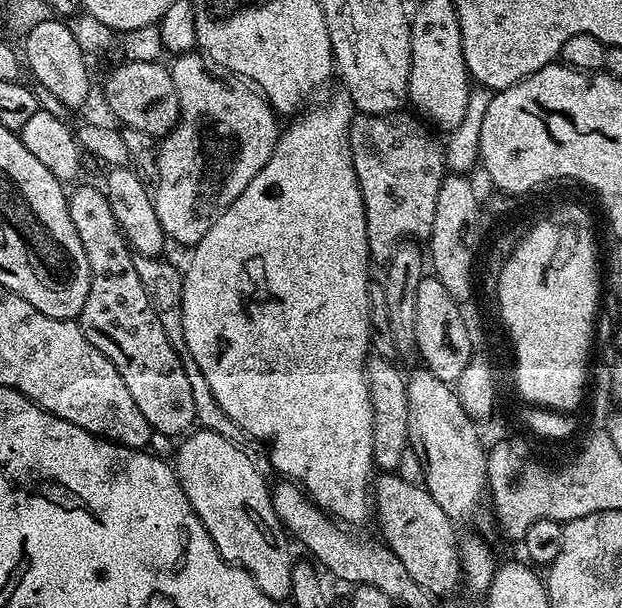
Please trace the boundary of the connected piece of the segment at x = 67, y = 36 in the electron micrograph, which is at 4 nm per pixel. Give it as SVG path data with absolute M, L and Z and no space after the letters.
M57 17L41 21L24 34L23 41L25 41L24 62L27 67L29 65L38 85L52 91L69 109L75 109L83 104L91 85L85 63L87 59L68 24Z

